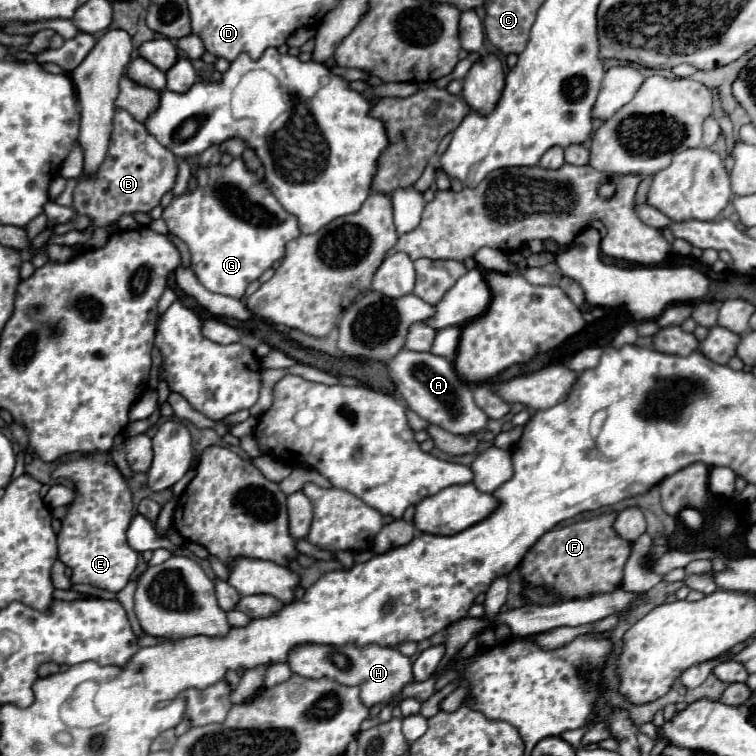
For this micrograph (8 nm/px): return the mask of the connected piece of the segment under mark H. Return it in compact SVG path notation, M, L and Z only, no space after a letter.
M300 645L300 649L292 649L292 657L288 657L286 663L292 673L302 677L330 677L342 685L360 685L360 697L368 707L396 699L402 687L414 681L410 659L380 645L368 645L368 649L356 649L356 645L340 645L340 649L336 649L336 645Z

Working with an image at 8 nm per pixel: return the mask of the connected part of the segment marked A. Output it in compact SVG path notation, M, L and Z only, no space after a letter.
M402 349L386 365L398 389L398 395L428 423L438 425L454 435L474 435L486 429L488 415L474 403L474 385L460 379L454 365L444 357Z

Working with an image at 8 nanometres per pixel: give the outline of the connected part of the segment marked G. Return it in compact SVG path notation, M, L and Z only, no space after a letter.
M234 157L230 165L218 163L198 167L194 177L196 189L174 197L172 203L164 209L162 219L166 221L170 233L178 235L188 245L192 255L192 271L196 279L214 293L240 299L252 281L256 281L266 269L270 269L276 261L284 257L286 243L300 237L296 217L292 217L282 209L282 205L270 191L270 185L258 179L256 173L246 167L242 157Z

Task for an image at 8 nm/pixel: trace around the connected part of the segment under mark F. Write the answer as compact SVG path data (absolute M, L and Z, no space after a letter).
M608 513L544 533L522 559L520 573L524 583L534 587L550 587L568 599L588 597L594 593L612 593L618 589L632 543L614 533L614 519L616 513Z

